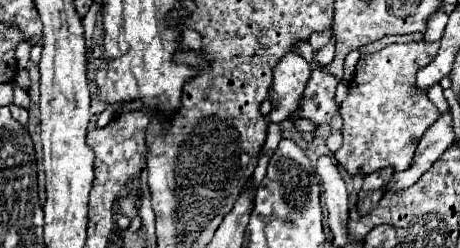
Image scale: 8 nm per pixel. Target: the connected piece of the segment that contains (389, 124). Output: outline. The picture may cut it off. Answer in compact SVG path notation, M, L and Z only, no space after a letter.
M392 43L384 49L362 55L356 73L350 81L350 93L340 105L344 121L342 147L334 153L336 161L350 175L366 175L378 169L394 167L394 173L406 171L412 163L416 145L424 131L438 119L438 109L426 97L426 91L416 89L416 71L430 63L438 51L436 43Z

